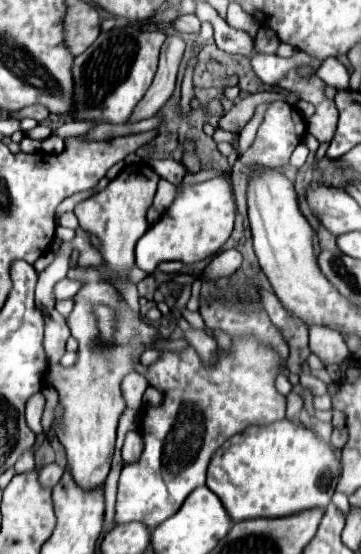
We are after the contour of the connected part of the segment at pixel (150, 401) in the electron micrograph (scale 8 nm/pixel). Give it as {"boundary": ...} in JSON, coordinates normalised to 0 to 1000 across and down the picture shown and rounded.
{"boundary":[[[413,697],[407,704],[402,704],[402,711],[396,711],[396,733],[440,733],[452,722],[446,722],[446,708],[435,704],[435,700],[424,700],[424,697]]]}

